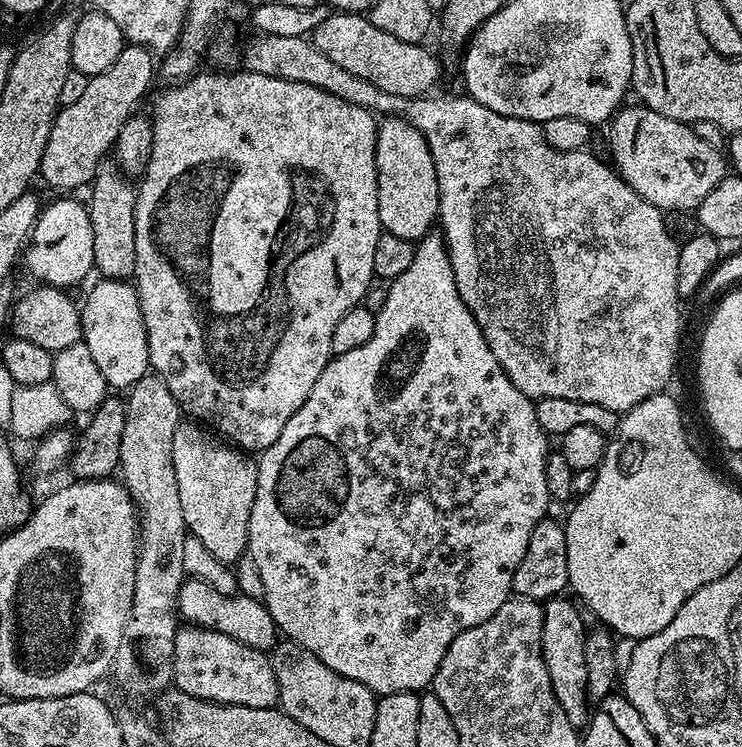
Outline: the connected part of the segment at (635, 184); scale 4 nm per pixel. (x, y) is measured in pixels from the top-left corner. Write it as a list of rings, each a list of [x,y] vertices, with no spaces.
[[[624,106],[617,111],[610,121],[612,129],[608,132],[608,144],[612,147],[611,163],[619,176],[637,192],[646,202],[665,213],[688,212],[699,208],[700,203],[718,186],[726,174],[726,156],[720,148],[715,148],[695,133],[693,125],[683,124],[680,120],[666,118],[654,110],[643,106],[628,108]]]

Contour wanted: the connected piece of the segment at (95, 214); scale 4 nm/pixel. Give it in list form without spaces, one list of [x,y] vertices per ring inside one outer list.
[[[115,163],[100,165],[90,185],[92,197],[86,200],[90,226],[94,230],[94,268],[105,280],[131,281],[136,274],[136,193],[137,185],[123,176]]]

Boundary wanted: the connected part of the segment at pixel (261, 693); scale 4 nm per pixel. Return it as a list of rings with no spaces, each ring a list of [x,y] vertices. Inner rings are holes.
[[[184,626],[177,631],[172,679],[179,691],[219,704],[270,708],[280,699],[271,659],[258,649],[209,628]]]

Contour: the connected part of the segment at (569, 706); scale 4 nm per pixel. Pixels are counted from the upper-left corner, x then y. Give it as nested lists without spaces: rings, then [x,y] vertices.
[[[558,595],[551,600],[543,601],[542,654],[546,662],[546,670],[550,674],[550,686],[554,686],[554,698],[558,698],[558,706],[566,710],[566,718],[570,718],[572,725],[580,730],[590,719],[590,701],[586,690],[586,646],[584,645],[586,623],[584,624],[583,618],[580,617],[581,609],[571,599],[570,601],[564,599],[563,595]]]

